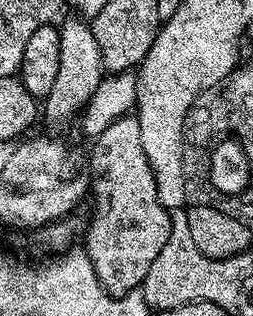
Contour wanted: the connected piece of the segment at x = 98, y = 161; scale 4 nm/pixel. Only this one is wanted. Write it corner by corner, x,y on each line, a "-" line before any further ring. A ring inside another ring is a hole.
137,117
118,118
108,124
104,132
96,135
93,142
94,147
88,150
88,165
92,198
94,194
94,211
84,230
84,249
91,258
99,284
107,293
119,295
141,287
148,276
148,268
152,268
152,260
156,260
156,256
160,256
160,251
164,249
164,244
168,244
172,214
158,199
154,173
148,164
148,156
144,156
144,144
140,144
140,124

